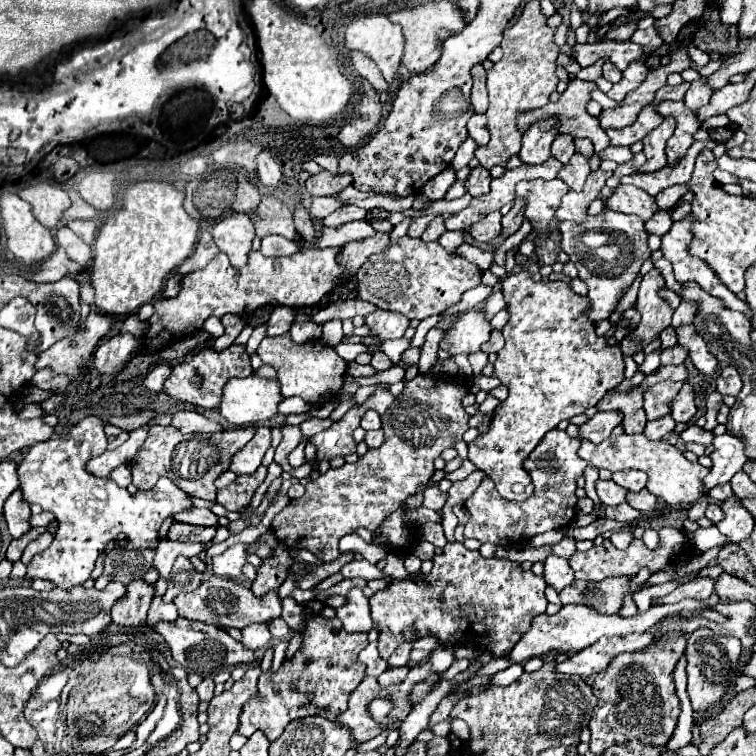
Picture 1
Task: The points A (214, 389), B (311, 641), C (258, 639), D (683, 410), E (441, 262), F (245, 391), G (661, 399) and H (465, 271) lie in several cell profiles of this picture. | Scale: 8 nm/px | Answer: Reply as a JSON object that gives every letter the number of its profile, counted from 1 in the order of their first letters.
{"A":1,"B":2,"C":3,"D":4,"E":5,"F":6,"G":7,"H":5}

